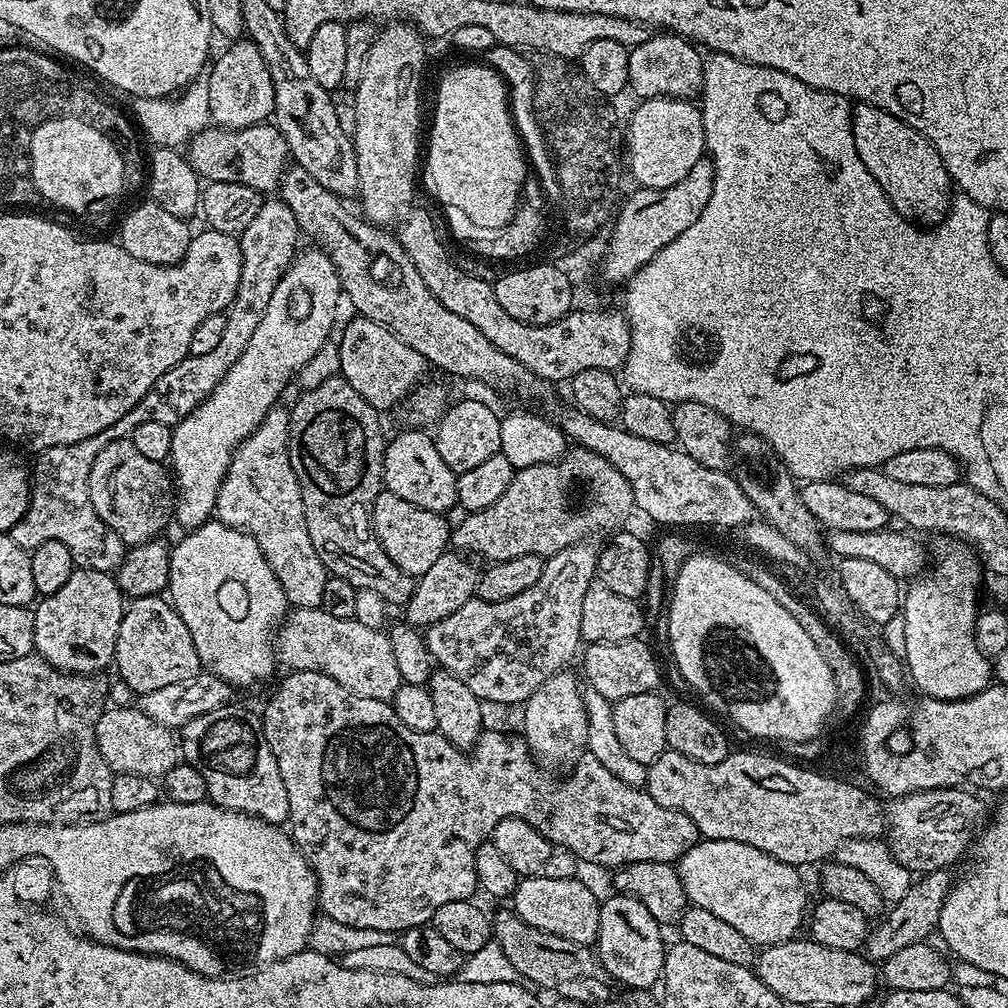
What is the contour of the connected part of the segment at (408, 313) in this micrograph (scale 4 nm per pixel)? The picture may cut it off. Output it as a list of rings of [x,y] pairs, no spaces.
[[[295,164],[285,169],[278,194],[294,211],[301,233],[310,236],[314,239],[311,241],[328,253],[339,274],[341,291],[359,315],[385,325],[422,354],[427,363],[448,374],[480,380],[498,390],[528,392],[536,386],[538,395],[547,394],[547,383],[538,383],[536,376],[520,362],[503,354],[470,322],[442,305],[415,269],[399,239],[388,233],[391,231],[352,214],[341,197],[319,185],[308,170]]]

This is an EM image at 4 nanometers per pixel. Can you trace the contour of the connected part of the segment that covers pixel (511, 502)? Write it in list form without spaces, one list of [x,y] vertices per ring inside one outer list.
[[[576,446],[552,464],[519,469],[494,506],[467,513],[465,520],[451,529],[450,544],[453,549],[461,548],[461,553],[481,556],[484,562],[522,558],[522,554],[547,558],[566,546],[596,538],[592,536],[599,532],[612,534],[623,529],[620,527],[634,512],[635,503],[630,482],[618,469],[606,458]]]

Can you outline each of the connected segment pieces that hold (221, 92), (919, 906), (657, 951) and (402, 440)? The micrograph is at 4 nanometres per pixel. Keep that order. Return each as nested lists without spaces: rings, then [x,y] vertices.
[[[248,38],[229,43],[227,47],[217,58],[216,65],[215,60],[211,65],[212,72],[210,68],[207,73],[211,123],[222,128],[246,128],[263,124],[274,112],[274,82],[270,82],[270,70],[266,70],[266,62],[254,59],[259,57],[260,47]]]
[[[948,870],[926,872],[909,886],[903,898],[895,901],[887,909],[886,915],[879,921],[881,924],[877,928],[875,925],[869,931],[868,940],[863,947],[869,960],[873,962],[890,960],[902,950],[906,950],[906,946],[925,943],[931,937],[928,935],[931,932],[933,935],[939,929],[940,911],[948,898],[948,891],[954,886],[952,874]]]
[[[612,894],[600,905],[600,929],[596,935],[600,963],[604,965],[613,981],[621,980],[628,990],[648,990],[652,983],[661,979],[664,971],[666,943],[660,937],[661,925],[638,902],[638,898],[623,894]]]
[[[412,430],[416,432],[400,432],[396,437],[387,441],[384,450],[384,483],[383,487],[387,491],[393,492],[398,498],[406,498],[406,502],[414,502],[414,506],[422,506],[422,510],[430,510],[431,512],[439,512],[448,514],[453,507],[457,507],[456,498],[456,477],[457,473],[450,470],[450,466],[446,466],[446,462],[442,462],[442,454],[438,454],[435,439],[431,435],[428,436],[424,430]]]

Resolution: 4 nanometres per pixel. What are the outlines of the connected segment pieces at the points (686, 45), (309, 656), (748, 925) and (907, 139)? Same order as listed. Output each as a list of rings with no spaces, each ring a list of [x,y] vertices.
[[[652,34],[646,42],[633,47],[628,57],[628,88],[636,91],[640,100],[654,100],[658,96],[692,100],[701,95],[704,86],[704,60],[701,49],[691,40],[675,34]]]
[[[293,607],[280,625],[274,647],[285,669],[326,674],[346,686],[346,690],[362,694],[362,698],[391,701],[402,683],[387,631],[362,626],[362,622],[354,618],[334,618],[334,614],[324,611],[323,607]]]
[[[701,839],[680,857],[678,871],[688,899],[695,907],[718,914],[722,922],[730,922],[734,930],[746,934],[757,946],[793,939],[797,935],[796,912],[809,907],[797,865],[778,862],[778,858],[742,842]]]
[[[857,103],[852,114],[852,133],[858,158],[862,158],[866,170],[874,174],[878,186],[882,186],[897,210],[905,214],[949,211],[954,199],[952,175],[946,170],[938,150],[934,150],[921,132],[894,118],[894,114],[886,114],[886,110]]]

